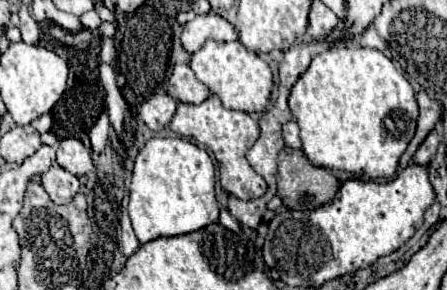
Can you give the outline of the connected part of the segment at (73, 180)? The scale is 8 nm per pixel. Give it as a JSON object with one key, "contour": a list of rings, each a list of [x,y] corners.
{"contour":[[[51,166],[41,176],[41,184],[55,204],[69,204],[75,198],[75,194],[79,192],[77,176],[69,174],[61,166]]]}

